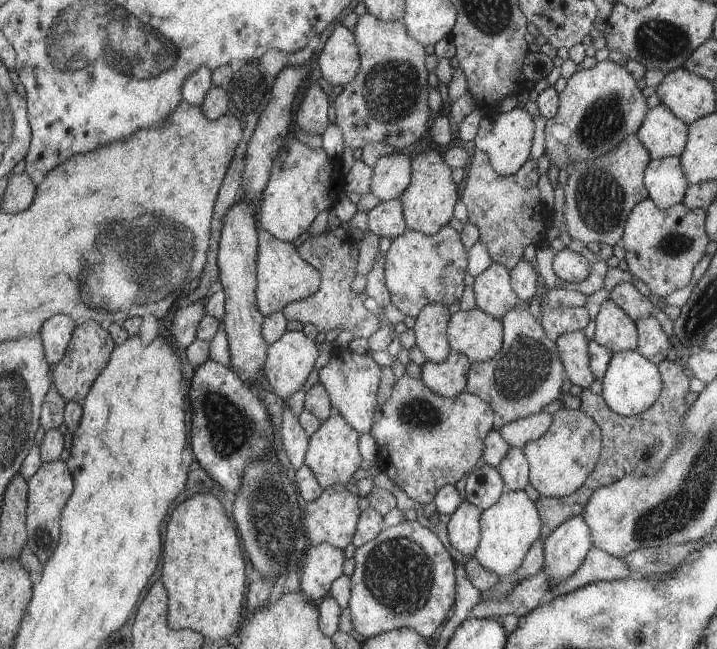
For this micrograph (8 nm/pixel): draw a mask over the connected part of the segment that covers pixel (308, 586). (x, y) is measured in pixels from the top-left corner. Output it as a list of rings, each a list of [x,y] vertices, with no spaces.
[[[328,542],[311,546],[299,572],[299,589],[310,601],[326,598],[332,582],[343,575],[344,560],[344,552]]]

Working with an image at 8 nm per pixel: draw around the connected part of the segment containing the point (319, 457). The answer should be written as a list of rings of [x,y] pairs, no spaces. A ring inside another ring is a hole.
[[[339,414],[330,416],[321,427],[309,437],[308,450],[305,456],[305,465],[312,469],[318,484],[325,489],[329,486],[350,483],[352,474],[360,468],[362,456],[358,452],[358,432],[356,428]]]

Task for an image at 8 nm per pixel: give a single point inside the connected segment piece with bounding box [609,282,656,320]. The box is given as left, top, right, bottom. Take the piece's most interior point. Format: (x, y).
(636, 305)

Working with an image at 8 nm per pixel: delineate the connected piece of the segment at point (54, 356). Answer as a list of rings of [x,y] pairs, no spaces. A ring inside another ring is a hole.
[[[57,314],[50,317],[41,326],[41,333],[39,335],[44,343],[50,364],[56,365],[57,362],[60,362],[65,357],[70,341],[73,340],[70,336],[73,336],[77,325],[70,316]]]

